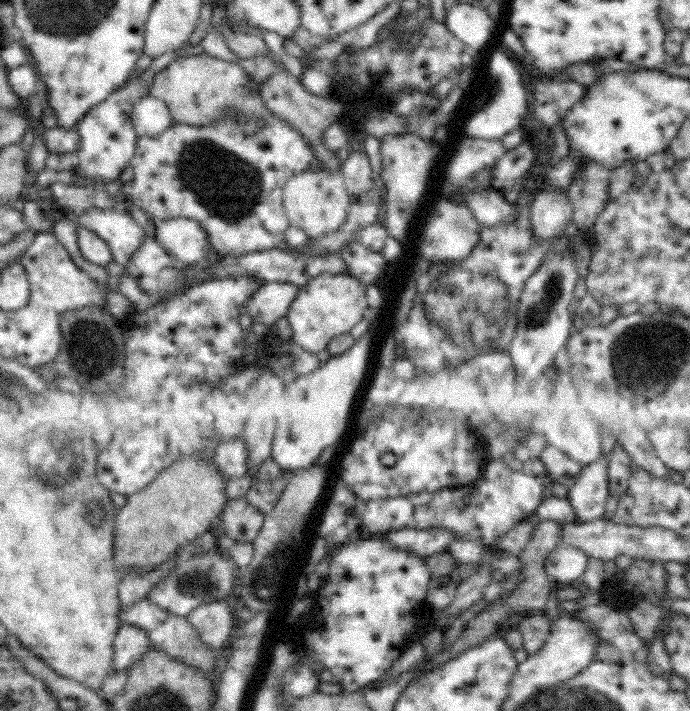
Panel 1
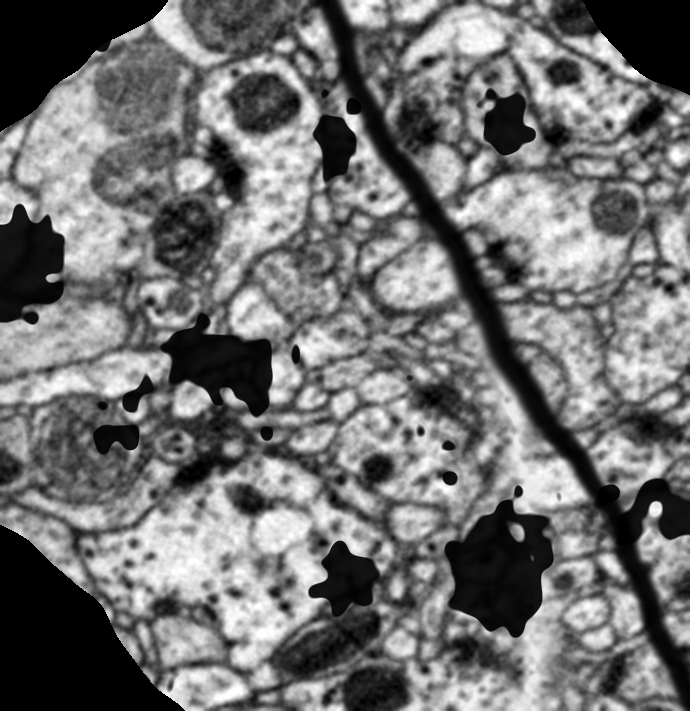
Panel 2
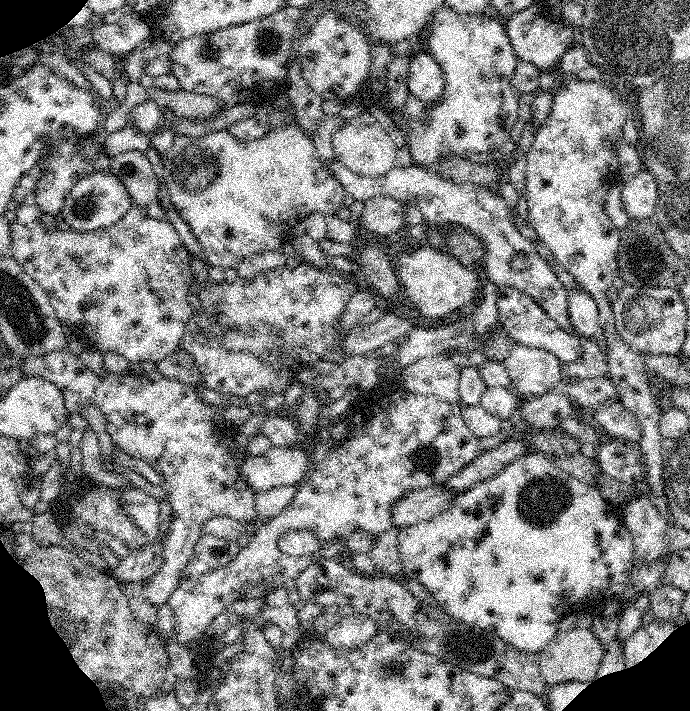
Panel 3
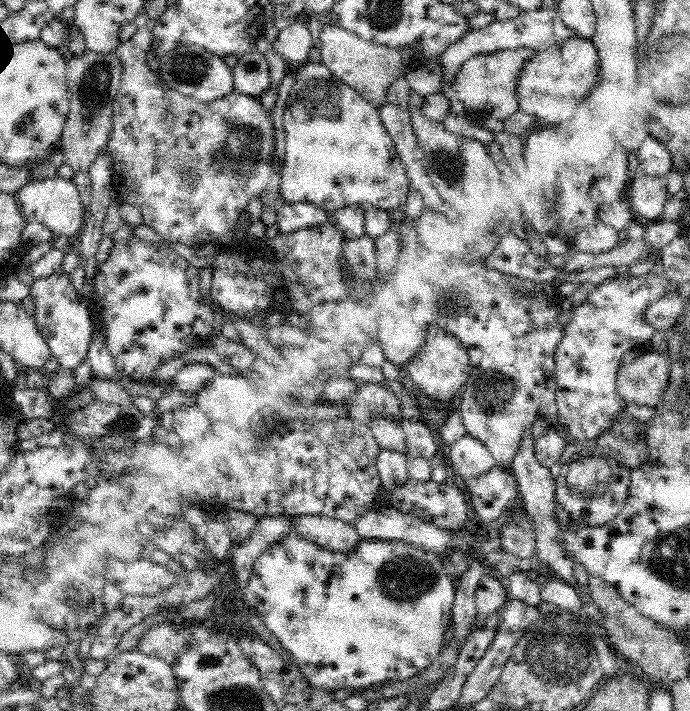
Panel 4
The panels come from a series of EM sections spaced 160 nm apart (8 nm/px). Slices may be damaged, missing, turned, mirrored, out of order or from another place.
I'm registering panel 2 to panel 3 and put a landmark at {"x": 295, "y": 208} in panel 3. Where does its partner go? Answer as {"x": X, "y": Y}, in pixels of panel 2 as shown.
{"x": 487, "y": 250}

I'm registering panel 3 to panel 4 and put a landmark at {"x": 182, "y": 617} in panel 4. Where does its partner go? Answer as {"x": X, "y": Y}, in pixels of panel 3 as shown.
{"x": 384, "y": 665}

